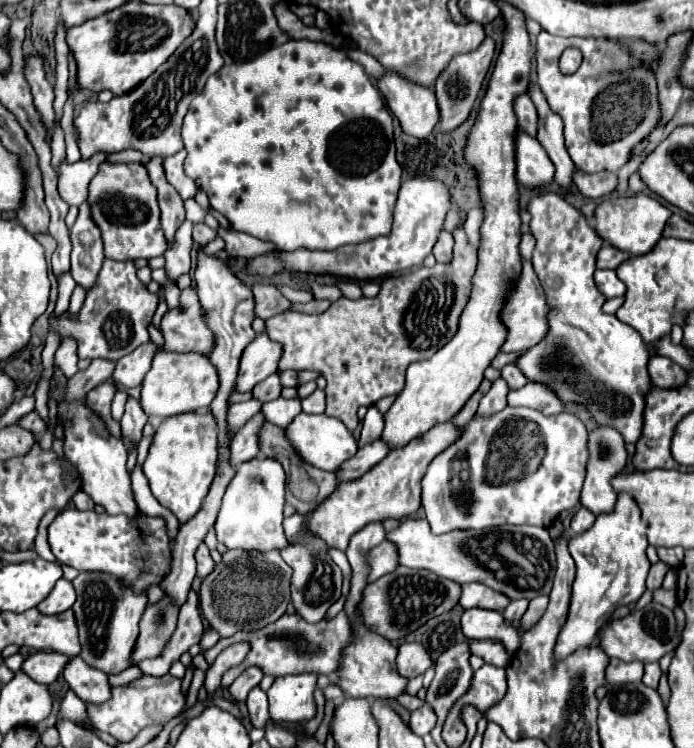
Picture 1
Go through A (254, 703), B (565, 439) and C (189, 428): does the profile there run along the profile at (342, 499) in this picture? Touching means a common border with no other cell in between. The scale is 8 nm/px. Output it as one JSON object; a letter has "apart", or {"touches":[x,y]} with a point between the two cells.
{"A":"apart","B":{"touches":[429,463]},"C":"apart"}

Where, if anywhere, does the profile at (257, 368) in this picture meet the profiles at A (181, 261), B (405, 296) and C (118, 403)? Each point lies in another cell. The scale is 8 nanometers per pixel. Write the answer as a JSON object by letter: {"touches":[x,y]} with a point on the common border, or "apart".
{"A":"apart","B":{"touches":[281,347]},"C":"apart"}

